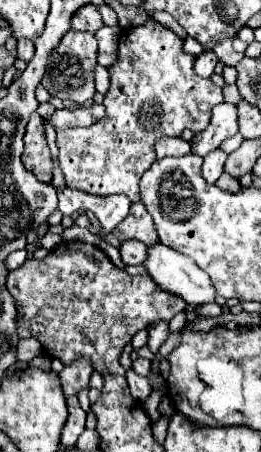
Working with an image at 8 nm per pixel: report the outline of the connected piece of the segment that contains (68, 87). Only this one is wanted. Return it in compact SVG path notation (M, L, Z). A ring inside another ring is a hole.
M69 30L61 42L55 46L47 60L47 72L41 78L41 86L59 100L71 100L71 102L85 102L91 100L95 94L95 80L93 70L97 66L97 40L89 32L73 32Z

